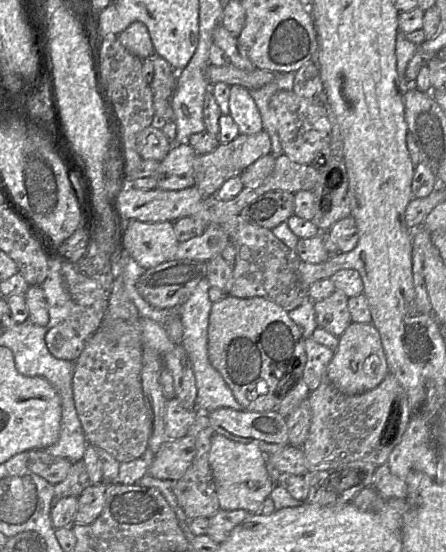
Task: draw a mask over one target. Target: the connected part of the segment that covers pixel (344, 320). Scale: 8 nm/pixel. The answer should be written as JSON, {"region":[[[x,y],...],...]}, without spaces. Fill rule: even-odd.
{"region":[[[339,290],[323,300],[315,301],[314,310],[318,327],[338,338],[352,322],[348,297]]]}

